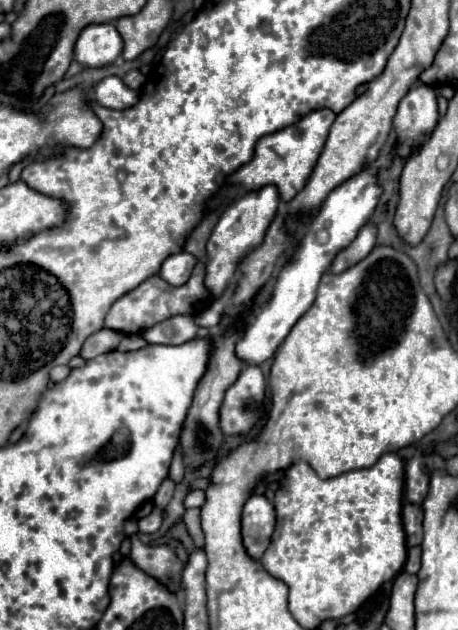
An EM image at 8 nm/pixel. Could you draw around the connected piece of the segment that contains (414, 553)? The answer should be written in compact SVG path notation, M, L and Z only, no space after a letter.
M413 546L409 548L409 556L405 562L405 570L409 574L417 574L417 570L421 568L421 546Z

